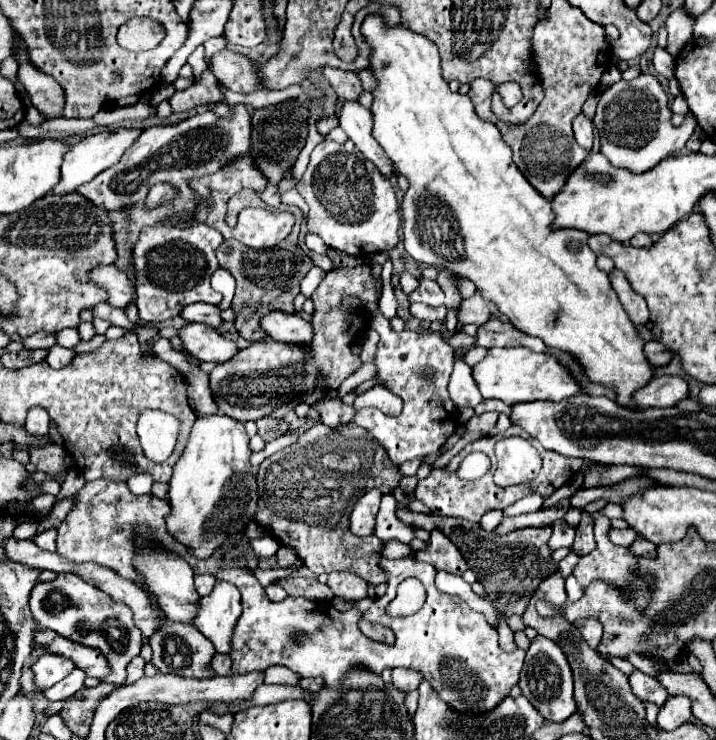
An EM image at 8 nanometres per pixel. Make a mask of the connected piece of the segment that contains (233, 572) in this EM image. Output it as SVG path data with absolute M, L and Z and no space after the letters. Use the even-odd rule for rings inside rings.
M383 559L381 567L387 571L387 593L375 599L373 607L365 613L355 607L341 613L329 603L323 605L323 601L309 601L301 597L285 597L283 601L273 603L249 569L219 569L215 577L233 583L239 589L243 603L243 615L233 633L231 675L285 665L299 677L323 677L325 685L335 687L355 665L365 665L375 673L381 673L385 665L405 667L421 671L441 699L461 713L479 713L497 707L519 681L525 651L517 649L513 653L505 653L497 643L497 631L481 613L469 609L459 597L441 593L435 587L435 569L429 563ZM407 577L415 577L425 585L427 601L413 615L389 617L385 607L391 603L391 589L397 589L397 585ZM361 619L391 627L395 631L395 643L387 645L367 639L357 625Z

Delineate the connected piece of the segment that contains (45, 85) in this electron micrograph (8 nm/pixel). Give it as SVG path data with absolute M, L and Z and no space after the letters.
M19 39L19 51L17 51L17 55L19 55L19 59L21 59L19 81L25 85L31 103L33 103L47 119L61 117L63 107L65 107L65 95L63 95L61 85L59 85L51 75L45 75L45 73L37 71L37 69L27 61L27 49L25 49L25 45L23 45L21 39Z

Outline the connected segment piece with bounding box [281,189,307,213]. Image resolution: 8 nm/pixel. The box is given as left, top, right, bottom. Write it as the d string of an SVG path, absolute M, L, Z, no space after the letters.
M291 189L291 191L287 191L287 193L283 193L281 195L281 201L285 203L285 205L297 205L299 209L303 209L303 213L307 213L307 203L301 199L301 195L297 193L297 189Z

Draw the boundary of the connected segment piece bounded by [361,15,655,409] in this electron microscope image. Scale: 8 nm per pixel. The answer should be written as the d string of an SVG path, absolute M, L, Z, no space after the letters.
M379 15L367 17L363 21L361 31L363 31L367 43L373 47L371 71L379 81L379 87L373 93L373 97L375 97L373 99L373 121L375 121L373 137L379 141L379 145L383 147L387 157L395 163L397 173L401 173L401 175L405 175L409 179L409 189L407 189L407 193L403 197L403 241L405 241L407 253L417 263L437 265L437 269L447 267L447 269L471 279L477 285L477 289L483 293L483 297L493 301L499 307L499 311L503 315L507 315L509 321L519 331L523 331L525 335L543 339L547 347L571 353L571 357L581 365L585 377L589 377L593 383L599 383L599 385L609 387L609 389L615 391L615 395L617 395L615 403L619 403L621 407L627 407L627 409L637 409L637 405L633 401L633 393L639 391L639 387L645 387L655 377L653 365L647 361L647 357L643 353L645 341L641 339L637 327L631 323L631 319L623 311L623 307L621 307L621 303L619 303L613 287L611 287L611 281L609 281L607 273L601 271L595 265L595 253L587 245L589 235L585 231L555 231L551 227L551 223L555 221L555 213L551 209L551 203L543 195L539 195L539 191L535 191L535 187L531 187L531 183L527 183L527 179L521 175L521 171L517 171L517 167L515 167L515 163L511 159L511 147L507 147L507 143L503 143L503 137L499 135L499 129L495 125L491 125L491 123L487 123L487 121L477 117L477 113L473 109L473 103L471 103L471 99L467 95L459 95L459 93L453 93L449 89L447 81L441 77L441 61L439 61L437 47L431 41L427 41L423 35L417 35L417 33L413 33L413 31L401 27L401 25L389 29L389 27L385 27L385 23L383 23L383 19Z

